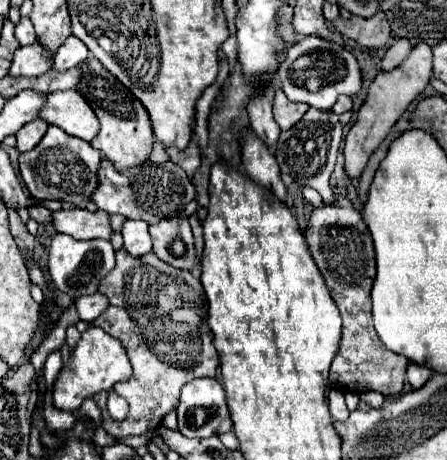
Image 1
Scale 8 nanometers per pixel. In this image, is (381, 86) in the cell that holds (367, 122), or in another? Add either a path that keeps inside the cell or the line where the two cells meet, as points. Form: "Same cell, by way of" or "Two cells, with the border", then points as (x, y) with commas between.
Same cell, by way of (382, 102)

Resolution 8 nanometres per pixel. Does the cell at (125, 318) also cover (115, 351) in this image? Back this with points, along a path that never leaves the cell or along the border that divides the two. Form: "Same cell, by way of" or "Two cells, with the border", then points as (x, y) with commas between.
Two cells, with the border (93, 324), (103, 327), (106, 333), (121, 339), (124, 347), (128, 350), (128, 355), (132, 362), (132, 376), (127, 381), (116, 383), (112, 390)

